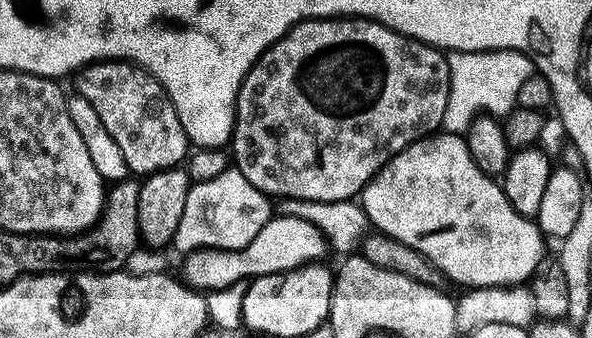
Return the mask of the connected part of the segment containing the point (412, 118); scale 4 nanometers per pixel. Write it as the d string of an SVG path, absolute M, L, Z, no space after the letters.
M322 18L310 22L300 22L289 34L282 40L278 40L269 48L262 57L260 57L254 65L252 71L246 76L244 83L240 85L238 92L238 100L236 101L236 129L232 131L232 141L230 143L230 154L234 159L235 169L242 172L242 176L246 176L246 180L250 180L250 184L254 184L254 188L258 188L258 192L267 194L269 199L276 198L293 198L296 204L301 202L351 202L359 199L363 195L364 189L369 186L376 175L393 162L400 153L408 146L421 142L424 138L431 138L443 127L446 120L446 104L450 104L450 64L448 63L448 54L443 50L437 50L435 46L427 46L425 42L419 42L413 38L407 38L404 34L394 32L390 28L386 28L381 22L372 22L369 18Z

